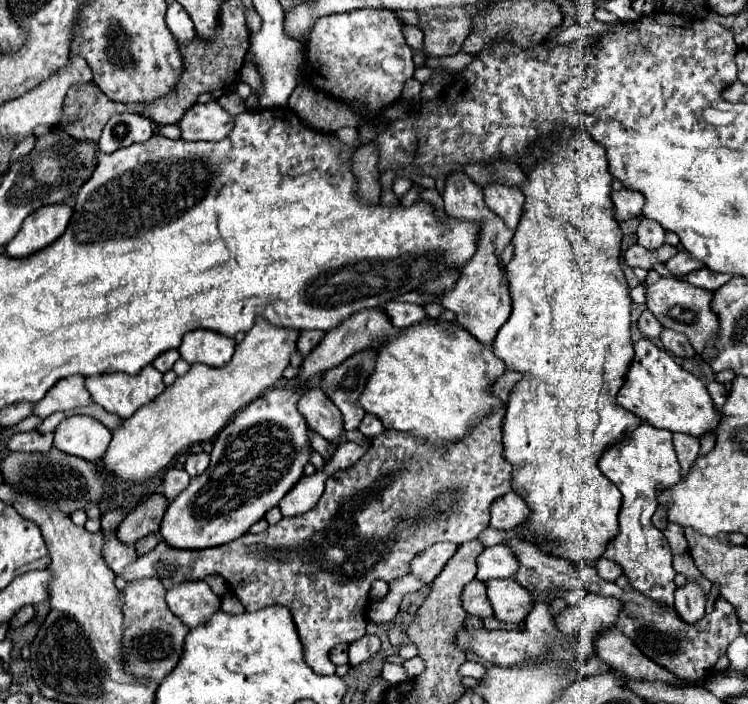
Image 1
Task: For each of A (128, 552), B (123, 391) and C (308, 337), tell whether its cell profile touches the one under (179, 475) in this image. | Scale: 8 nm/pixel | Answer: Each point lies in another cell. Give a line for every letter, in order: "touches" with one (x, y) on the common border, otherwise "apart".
A: apart
B: apart
C: apart

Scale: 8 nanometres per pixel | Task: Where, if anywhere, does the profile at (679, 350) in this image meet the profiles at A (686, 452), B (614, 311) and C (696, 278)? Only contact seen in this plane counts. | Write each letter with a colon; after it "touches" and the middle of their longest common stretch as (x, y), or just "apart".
A: apart
B: apart
C: apart

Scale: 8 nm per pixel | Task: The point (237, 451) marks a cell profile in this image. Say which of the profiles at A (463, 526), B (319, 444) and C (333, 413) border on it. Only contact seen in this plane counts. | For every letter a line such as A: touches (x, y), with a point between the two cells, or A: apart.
A: touches (200, 549)
B: touches (309, 440)
C: touches (299, 410)

